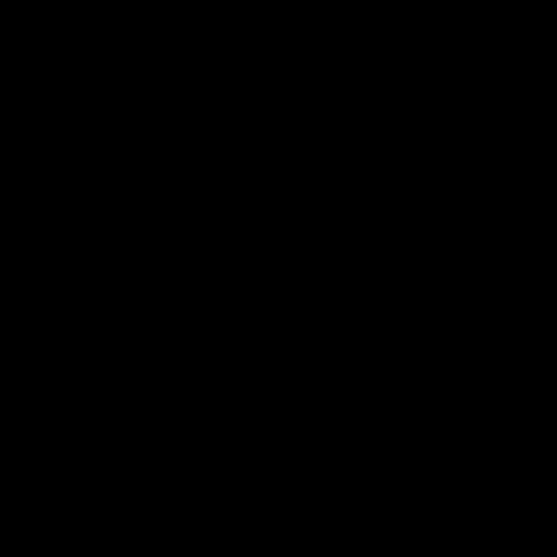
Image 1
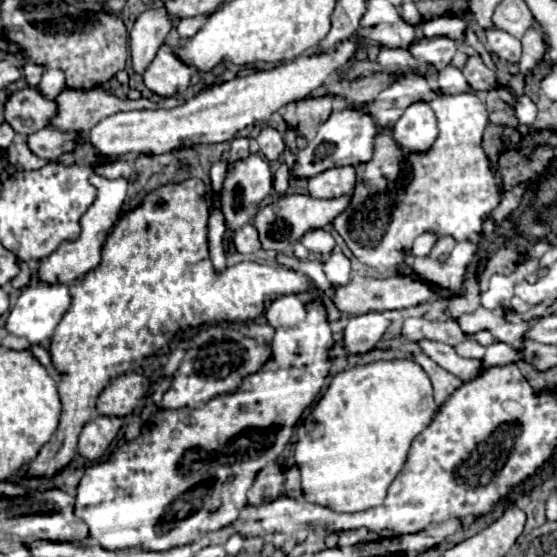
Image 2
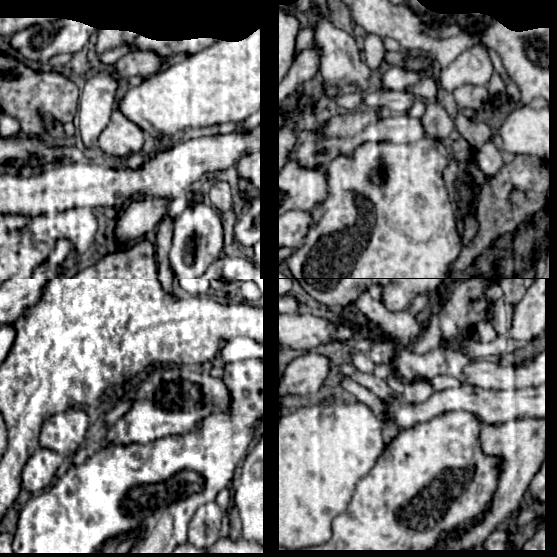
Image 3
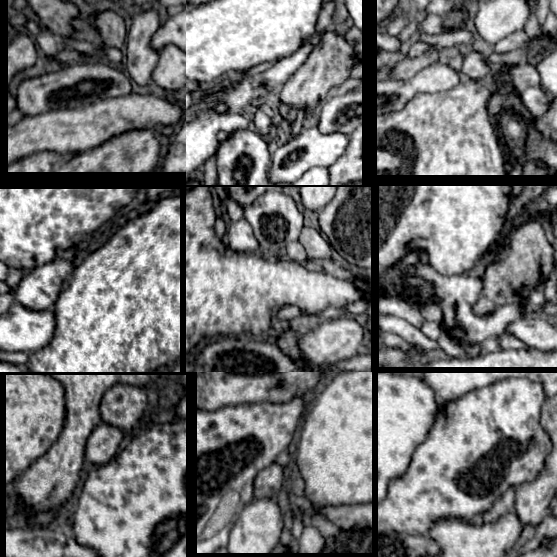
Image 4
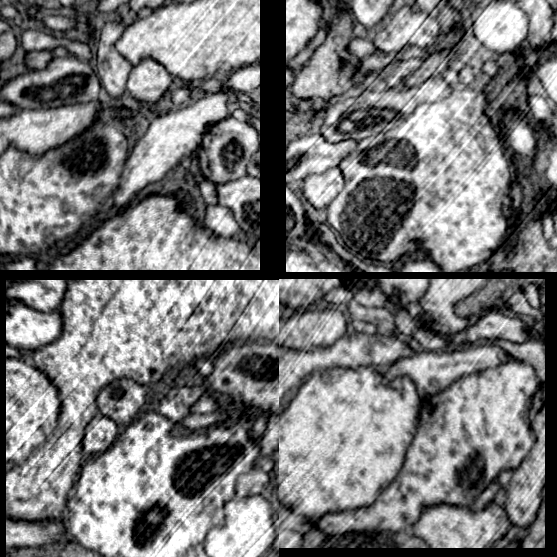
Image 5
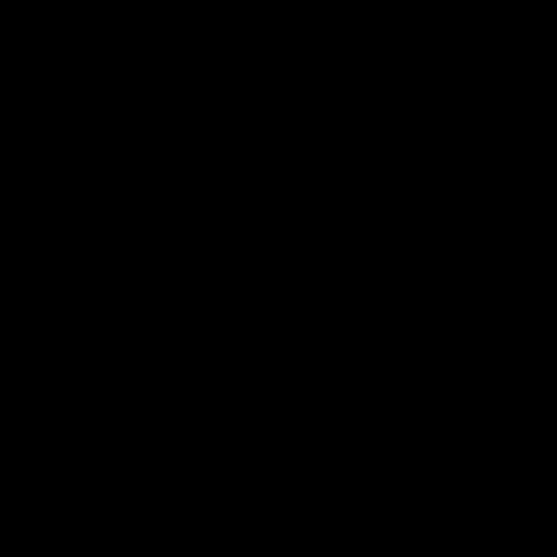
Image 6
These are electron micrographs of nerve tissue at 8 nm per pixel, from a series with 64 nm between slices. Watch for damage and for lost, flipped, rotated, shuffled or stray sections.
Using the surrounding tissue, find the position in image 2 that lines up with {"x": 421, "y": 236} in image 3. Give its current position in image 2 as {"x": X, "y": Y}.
{"x": 461, "y": 188}

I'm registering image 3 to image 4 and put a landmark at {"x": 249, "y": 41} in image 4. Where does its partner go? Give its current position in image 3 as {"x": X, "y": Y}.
{"x": 210, "y": 103}

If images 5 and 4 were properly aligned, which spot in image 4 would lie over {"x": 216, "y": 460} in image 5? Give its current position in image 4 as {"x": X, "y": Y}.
{"x": 229, "y": 459}

